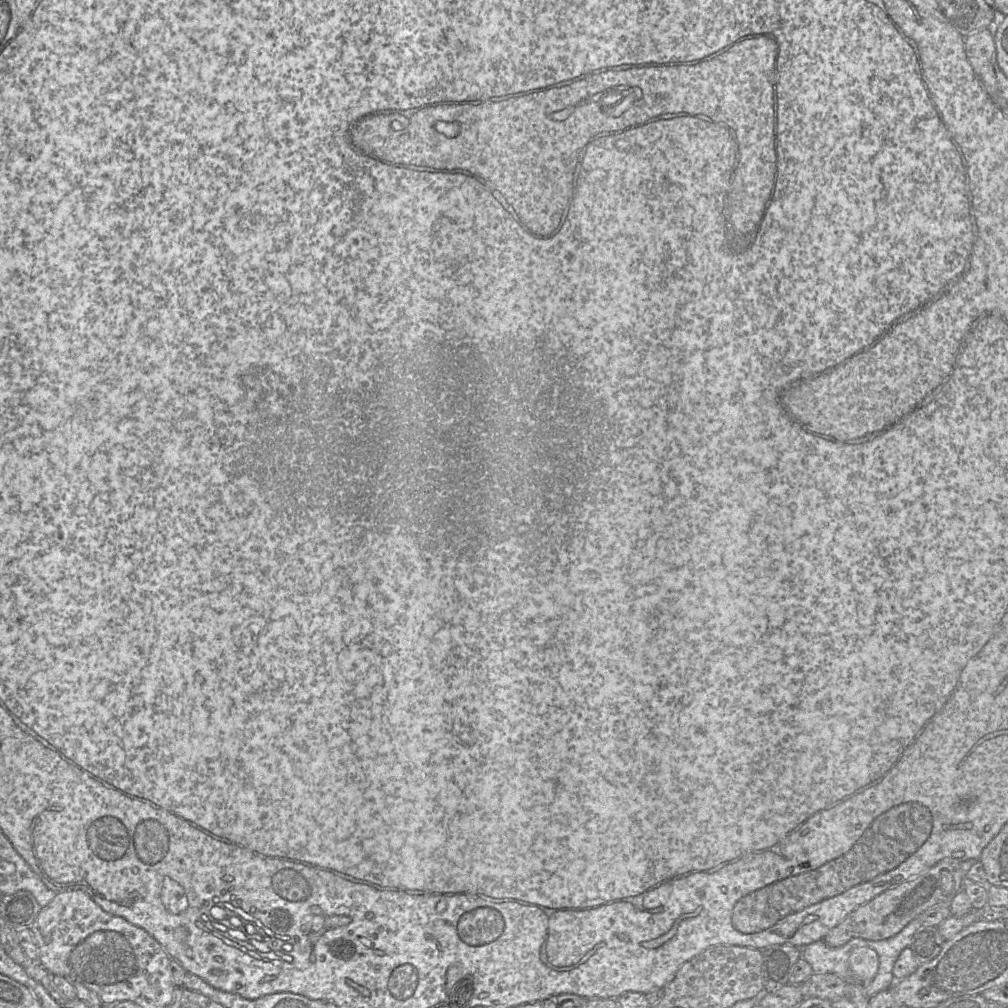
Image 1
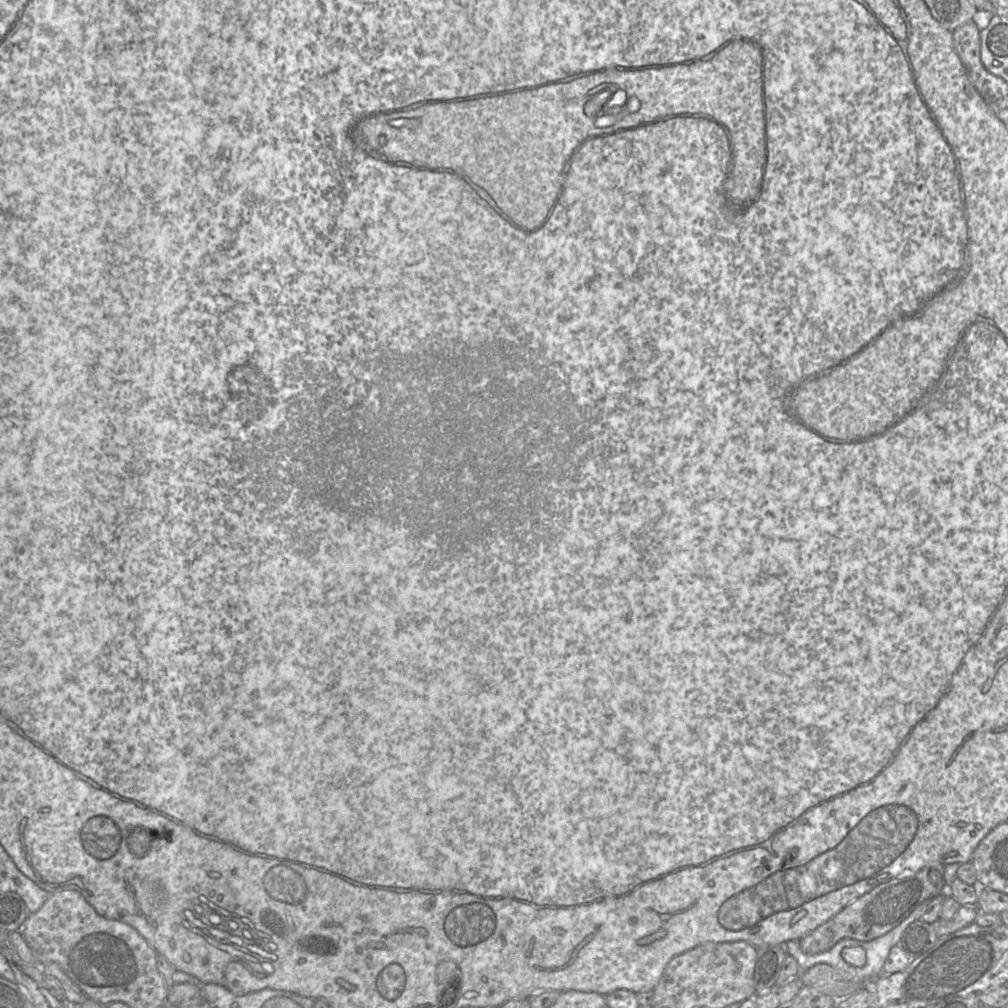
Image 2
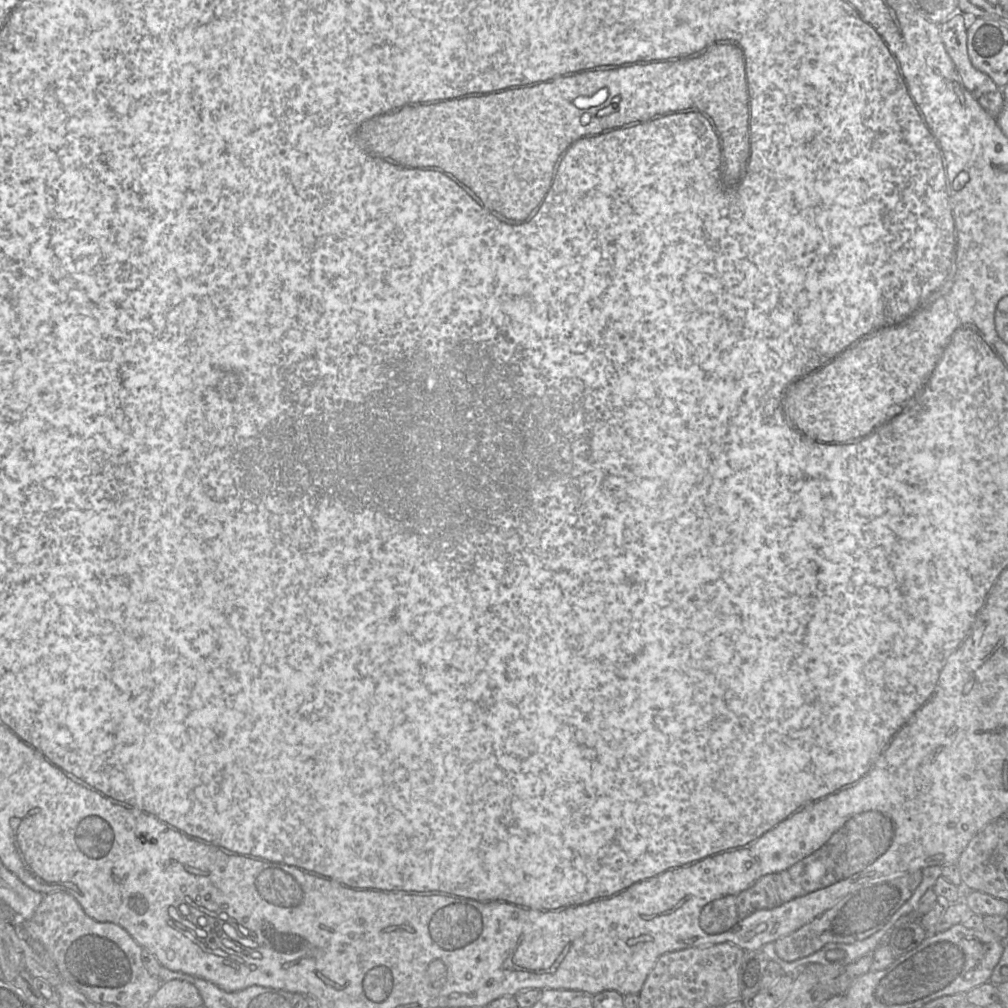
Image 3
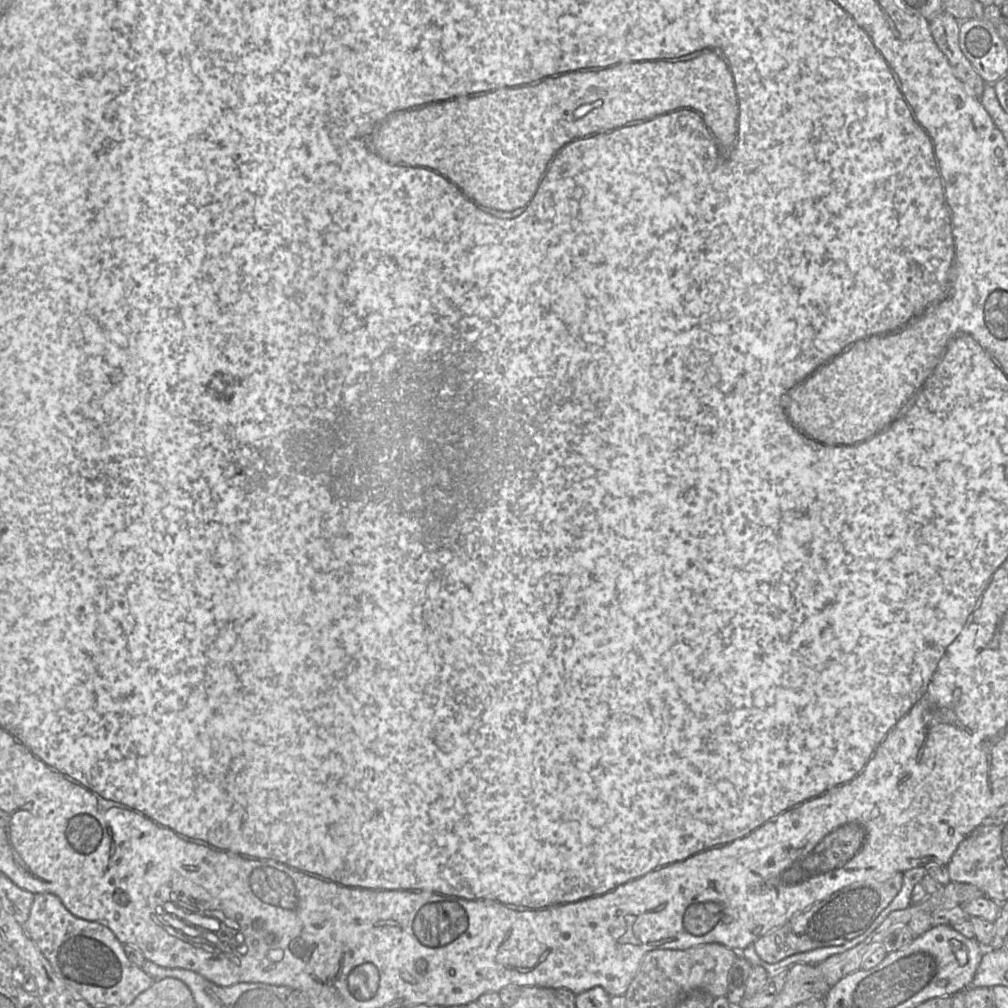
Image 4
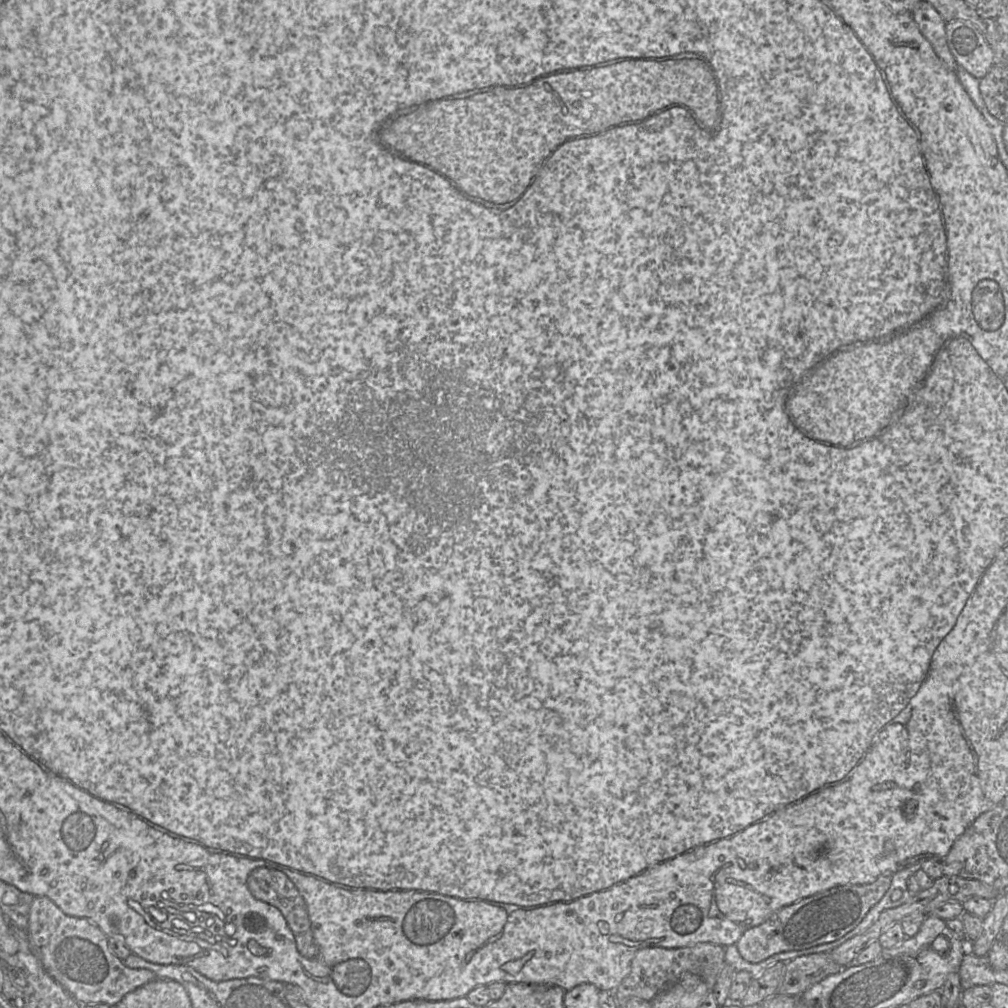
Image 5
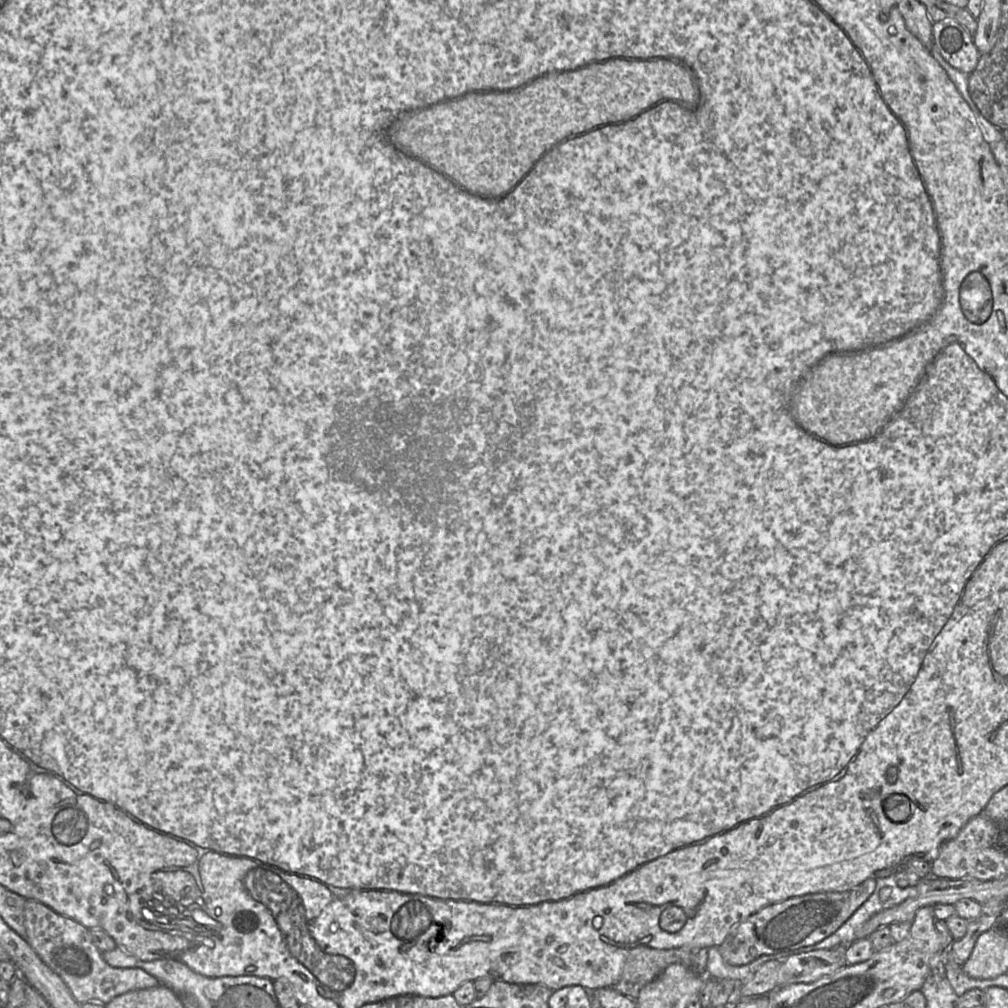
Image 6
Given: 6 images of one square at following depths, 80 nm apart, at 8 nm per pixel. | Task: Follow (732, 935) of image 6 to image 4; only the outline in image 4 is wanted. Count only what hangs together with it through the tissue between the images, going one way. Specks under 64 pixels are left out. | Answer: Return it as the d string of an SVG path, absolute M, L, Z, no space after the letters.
M903 873L881 883L857 883L814 903L753 943L761 960L779 962L791 955L846 943L865 932L873 932L888 915L885 909L896 897L903 884Z

